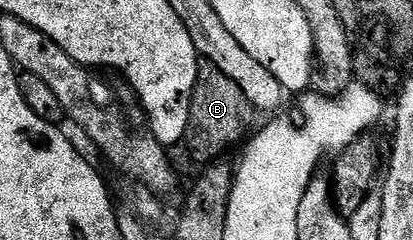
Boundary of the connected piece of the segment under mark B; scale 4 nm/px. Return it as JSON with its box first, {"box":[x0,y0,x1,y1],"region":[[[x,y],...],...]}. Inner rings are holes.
{"box":[184,64,256,164],"region":[[[209,64],[199,65],[196,84],[190,97],[190,115],[184,146],[187,146],[202,161],[202,164],[213,163],[221,159],[218,157],[225,150],[232,149],[238,141],[241,143],[251,133],[250,121],[254,117],[256,117],[255,108],[248,100],[248,96],[240,92],[236,80],[224,76],[220,68]]]}

